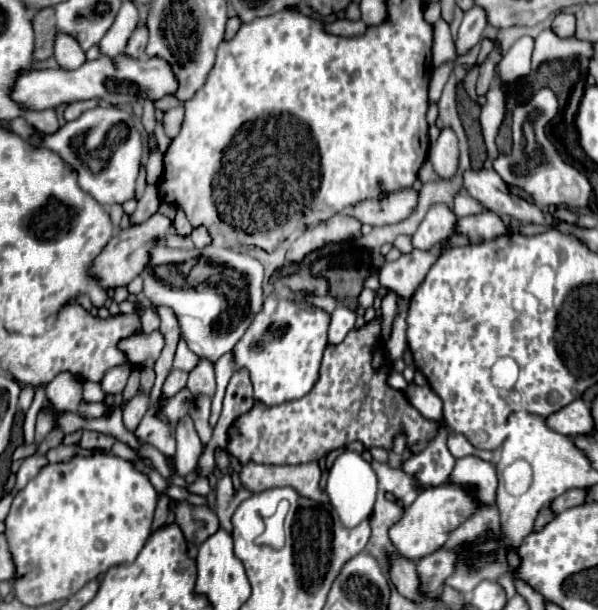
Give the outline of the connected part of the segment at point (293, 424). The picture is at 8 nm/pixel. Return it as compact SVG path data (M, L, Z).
M378 315L370 323L362 325L360 329L352 329L342 343L328 345L320 367L320 377L312 387L312 391L306 393L300 401L282 403L278 407L262 407L262 403L256 403L252 411L240 415L230 425L228 443L226 443L228 453L234 455L240 463L254 461L254 463L270 463L270 465L300 465L300 463L310 463L314 459L320 461L332 449L346 447L352 441L364 443L366 449L372 449L372 447L392 449L394 437L398 435L406 435L408 439L406 449L410 449L414 455L422 451L426 443L430 443L430 439L434 439L434 435L438 435L442 427L446 427L446 423L424 419L410 405L410 401L402 391L392 389L388 385L388 377L390 377L388 363L384 363L378 369L372 367L372 359L374 359L374 353L378 351L380 337L382 337L382 317Z

